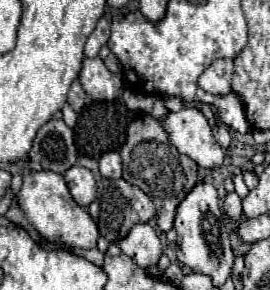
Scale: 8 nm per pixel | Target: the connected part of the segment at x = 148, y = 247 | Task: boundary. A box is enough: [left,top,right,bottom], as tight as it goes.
[117,224,161,268]

